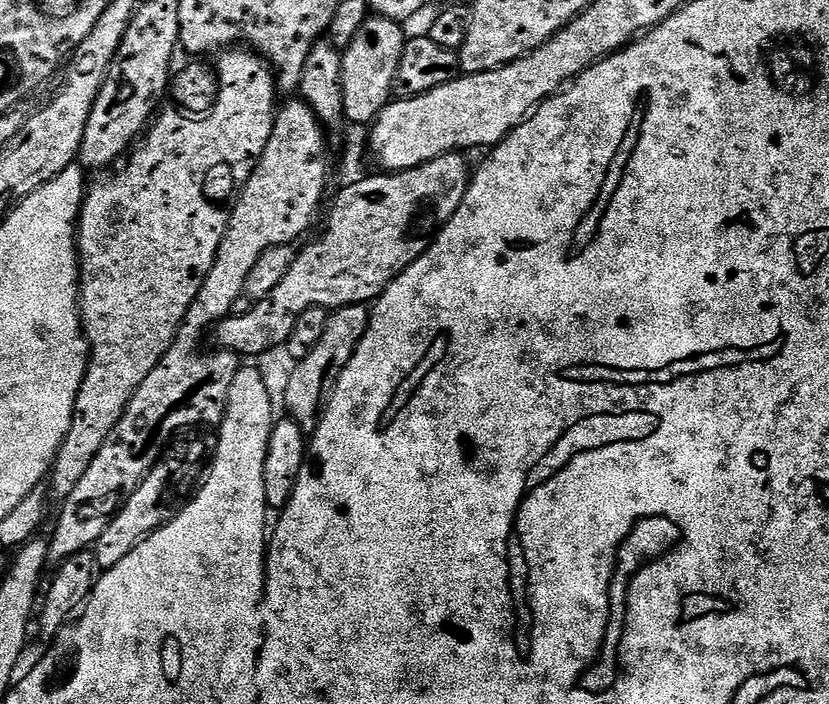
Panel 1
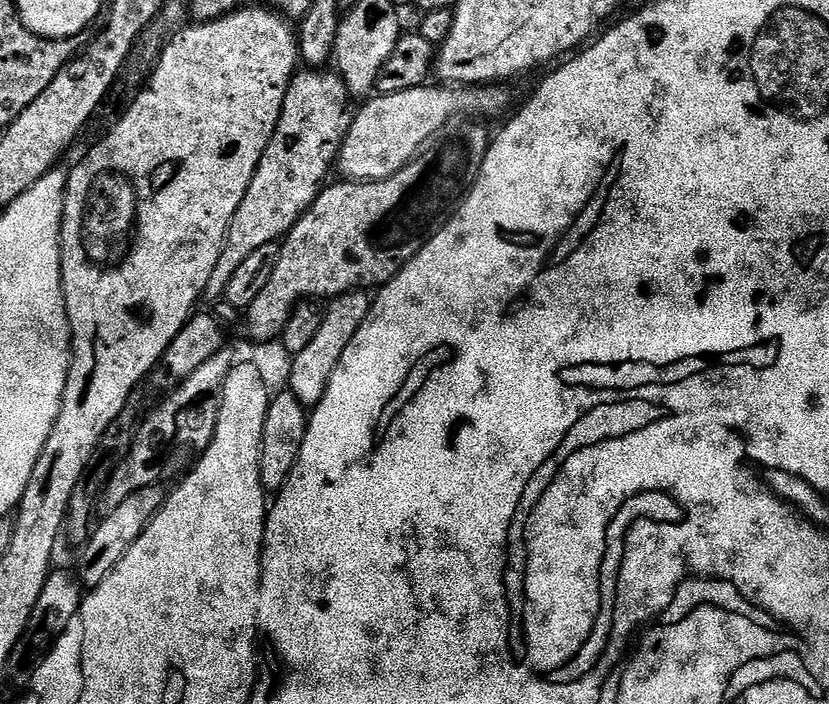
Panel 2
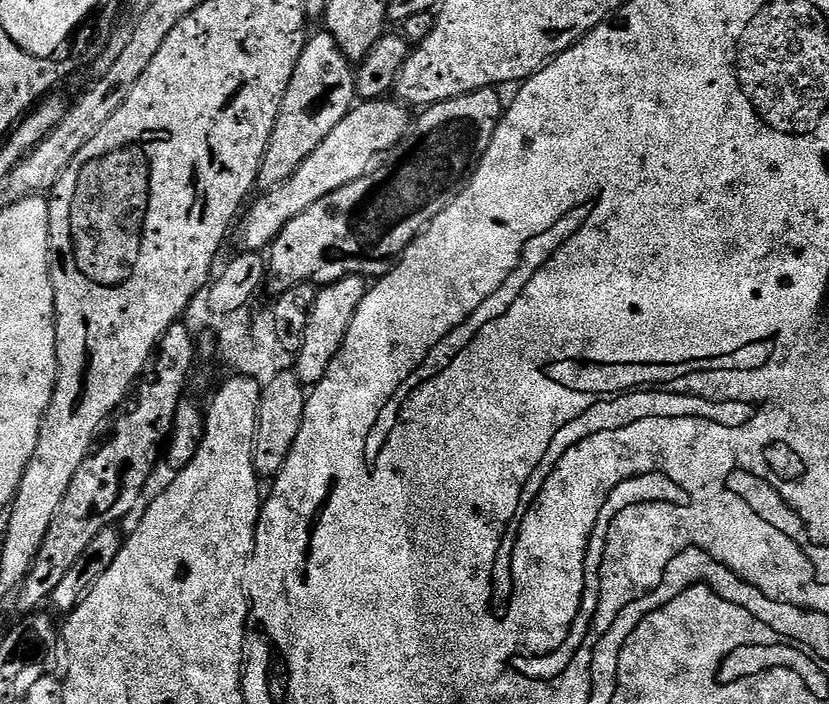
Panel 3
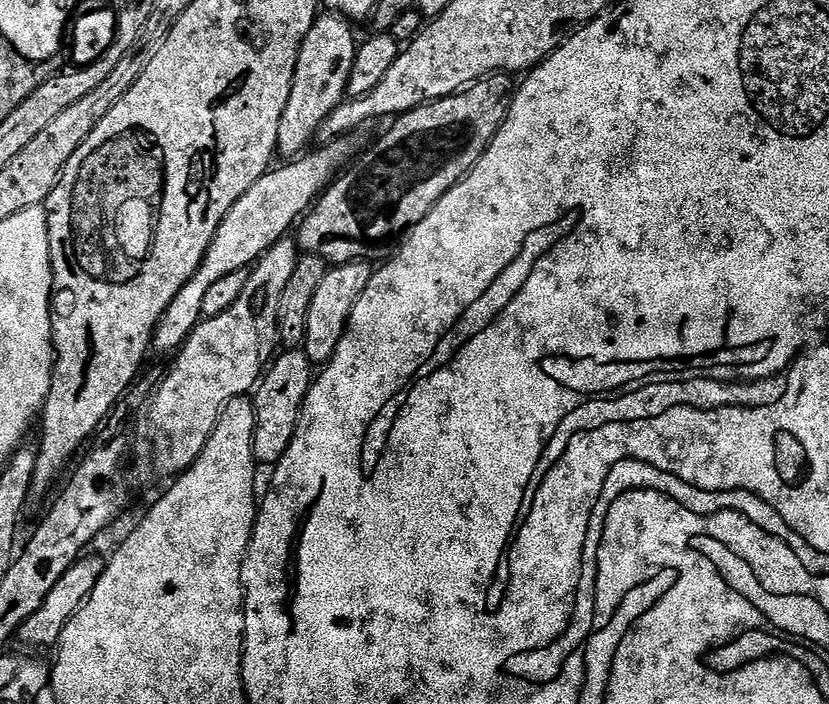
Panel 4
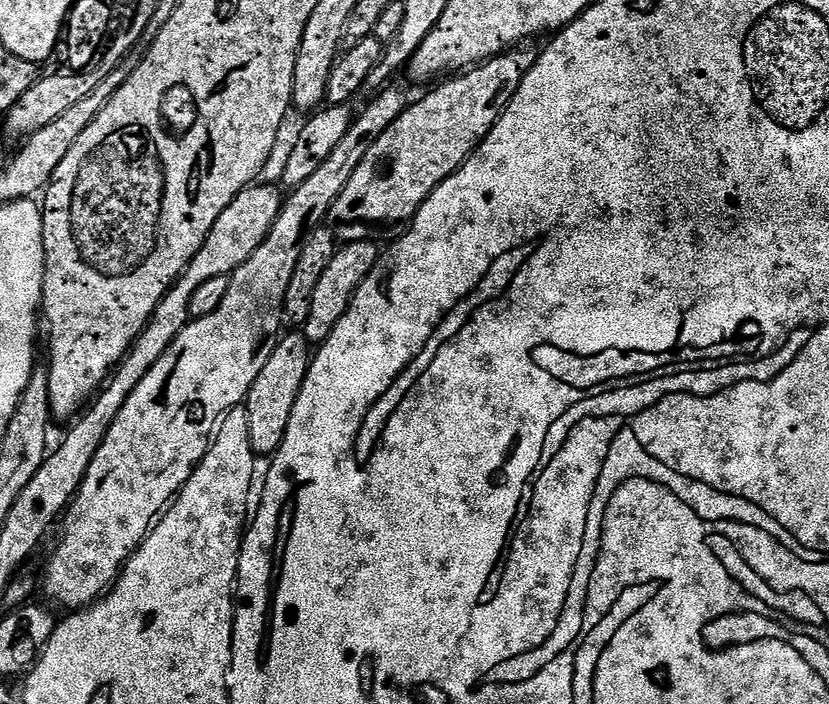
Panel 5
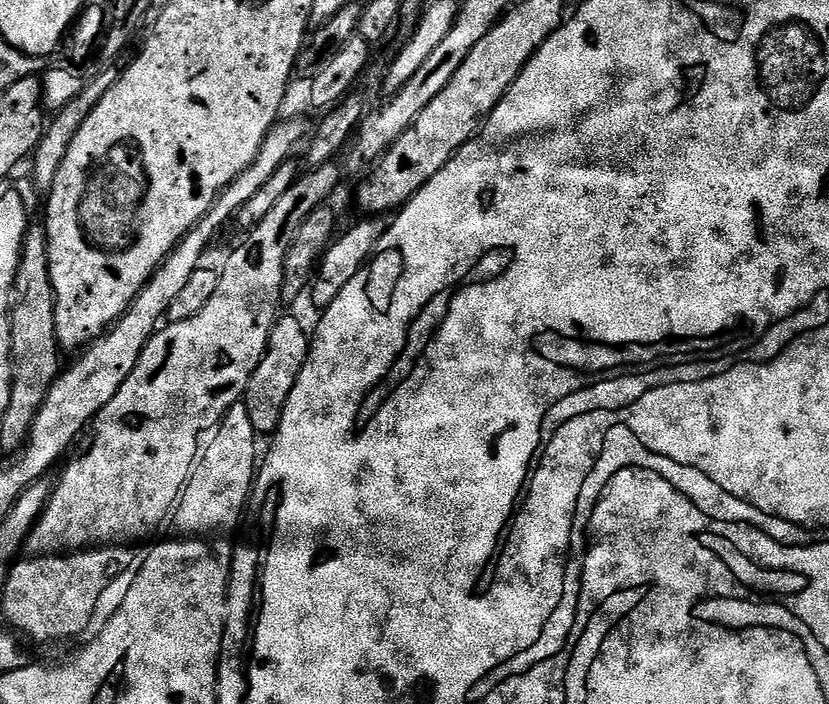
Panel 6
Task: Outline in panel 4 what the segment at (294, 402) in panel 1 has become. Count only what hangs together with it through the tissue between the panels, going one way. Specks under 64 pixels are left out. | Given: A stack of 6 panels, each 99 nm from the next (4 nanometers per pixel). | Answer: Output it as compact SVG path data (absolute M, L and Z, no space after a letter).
M366 260L329 267L326 278L322 278L318 291L314 294L314 302L310 302L310 314L306 314L306 334L302 350L313 365L323 366L331 360L342 334L348 328L350 314L358 298L362 298L362 290L366 290L373 271L373 265Z

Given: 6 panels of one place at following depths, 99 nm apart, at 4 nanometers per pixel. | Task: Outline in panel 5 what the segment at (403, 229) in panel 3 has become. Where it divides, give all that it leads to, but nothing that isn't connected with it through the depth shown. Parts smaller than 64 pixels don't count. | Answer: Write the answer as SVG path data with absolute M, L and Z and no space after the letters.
M532 46L510 48L507 52L502 52L499 56L492 57L491 60L486 60L482 64L475 65L459 74L453 75L451 78L445 79L443 82L437 83L435 87L428 90L433 90L433 92L426 93L417 104L416 101L409 103L403 114L372 143L370 150L366 150L366 158L362 158L362 162L358 162L358 170L354 170L354 175L350 177L350 182L346 182L346 190L342 190L342 194L334 202L332 209L329 210L328 220L334 225L337 241L347 242L349 244L353 244L359 240L371 240L376 242L381 239L379 236L387 234L388 228L394 227L395 224L404 226L411 221L417 210L426 202L426 198L430 198L430 194L434 194L436 187L442 182L446 182L446 178L453 176L453 174L474 155L477 146L488 137L488 132L498 122L498 118L501 112L504 111L504 107L512 101L513 92L518 90L518 86L522 86L522 78L526 78L528 71L536 64L536 57L538 55L537 49L534 50L528 47Z

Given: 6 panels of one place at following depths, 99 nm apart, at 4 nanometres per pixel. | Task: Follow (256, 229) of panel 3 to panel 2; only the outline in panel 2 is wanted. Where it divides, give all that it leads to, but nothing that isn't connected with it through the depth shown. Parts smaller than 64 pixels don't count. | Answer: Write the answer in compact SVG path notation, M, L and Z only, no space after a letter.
M421 86L402 90L398 94L373 95L371 99L357 111L352 118L352 125L344 135L340 146L338 168L345 172L352 182L367 182L369 180L384 180L402 170L415 157L416 153L433 138L439 137L449 120L457 118L485 118L496 116L508 104L507 87L504 86Z

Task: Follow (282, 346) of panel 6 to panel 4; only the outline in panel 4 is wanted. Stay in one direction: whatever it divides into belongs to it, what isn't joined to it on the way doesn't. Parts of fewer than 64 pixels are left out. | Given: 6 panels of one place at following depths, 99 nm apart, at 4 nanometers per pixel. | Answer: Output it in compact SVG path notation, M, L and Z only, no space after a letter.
M284 350L267 365L262 379L254 389L256 425L252 431L252 453L257 465L275 466L284 457L294 438L300 411L312 387L314 365L303 350Z

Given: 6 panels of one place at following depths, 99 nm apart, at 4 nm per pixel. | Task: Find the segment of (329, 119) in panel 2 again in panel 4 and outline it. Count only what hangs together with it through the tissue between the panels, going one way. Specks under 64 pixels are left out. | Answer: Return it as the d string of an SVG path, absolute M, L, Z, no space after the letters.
M335 14L317 15L310 26L298 54L298 66L290 86L290 102L286 102L286 110L282 110L282 122L278 122L276 151L281 157L299 157L309 147L307 144L317 139L322 122L334 114L338 105L344 103L358 47L358 39L352 33L352 28L353 25L343 16Z

